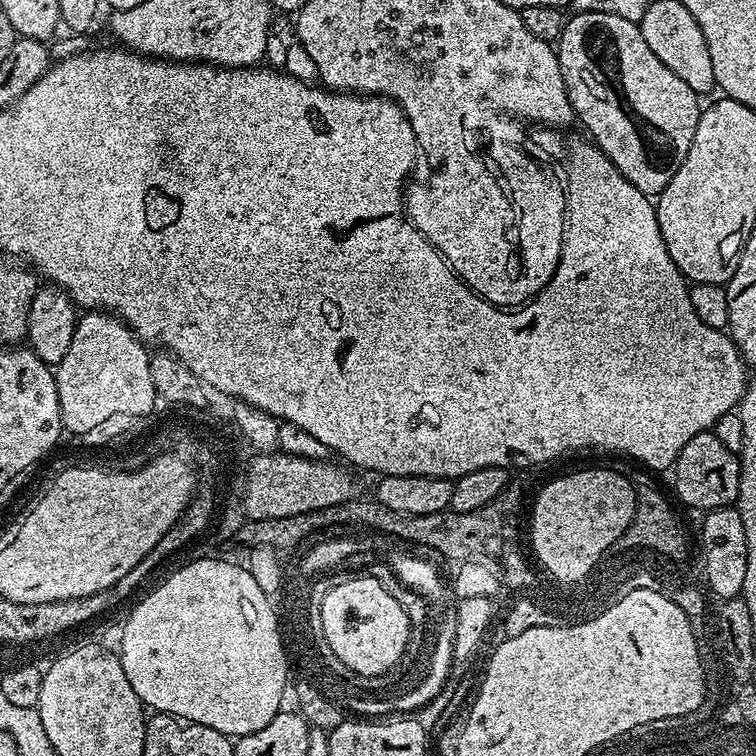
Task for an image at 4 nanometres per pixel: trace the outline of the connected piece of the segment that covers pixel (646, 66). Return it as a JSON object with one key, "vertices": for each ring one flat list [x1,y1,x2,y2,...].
{"vertices":[[576,12,572,16,569,15,564,22,564,29,556,48,556,56,560,60,561,81,566,86,566,94,572,103,575,119,577,121,580,119,584,123,591,143,602,149,606,158,610,158,610,162,614,162,614,166,620,171,622,178,626,178,626,182,634,182,634,186,638,186,638,190,645,192,649,198,659,197,660,191,670,182,670,178,674,178,674,174,678,174,678,166,682,166,686,154,690,154,690,142,694,142,694,130,698,130,702,111,701,97,694,90,690,90,690,86,686,86,686,82,682,82,682,78,678,78,678,74,674,74,674,70,670,70,670,66,665,66,662,58,658,58,658,54,654,54,654,50,650,50,646,38,642,38,639,23,626,18,618,18,618,14]]}

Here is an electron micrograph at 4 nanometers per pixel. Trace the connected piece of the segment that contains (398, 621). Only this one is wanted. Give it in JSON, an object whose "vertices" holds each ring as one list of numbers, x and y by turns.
{"vertices":[[367,574,334,586,322,599,321,629,325,642,338,658,359,676,383,677,403,657,407,648,408,615,386,590]]}

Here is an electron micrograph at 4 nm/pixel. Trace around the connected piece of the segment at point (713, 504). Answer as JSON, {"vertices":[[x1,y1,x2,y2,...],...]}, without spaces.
{"vertices":[[712,431,694,434,678,454,674,465,676,496,684,504,699,510,726,508,736,504,740,489,740,457,726,450]]}

